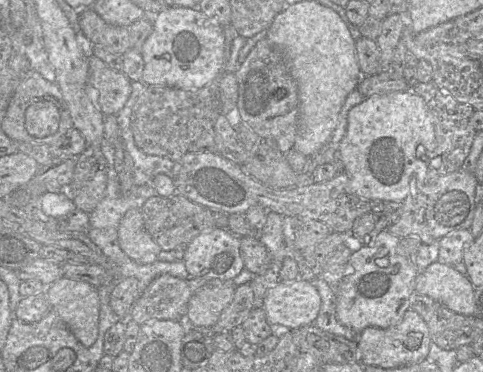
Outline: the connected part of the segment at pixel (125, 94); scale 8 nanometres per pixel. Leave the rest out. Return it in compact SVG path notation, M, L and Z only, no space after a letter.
M88 51L88 83L96 90L96 103L104 116L116 115L132 93L131 81L120 72L109 68Z

